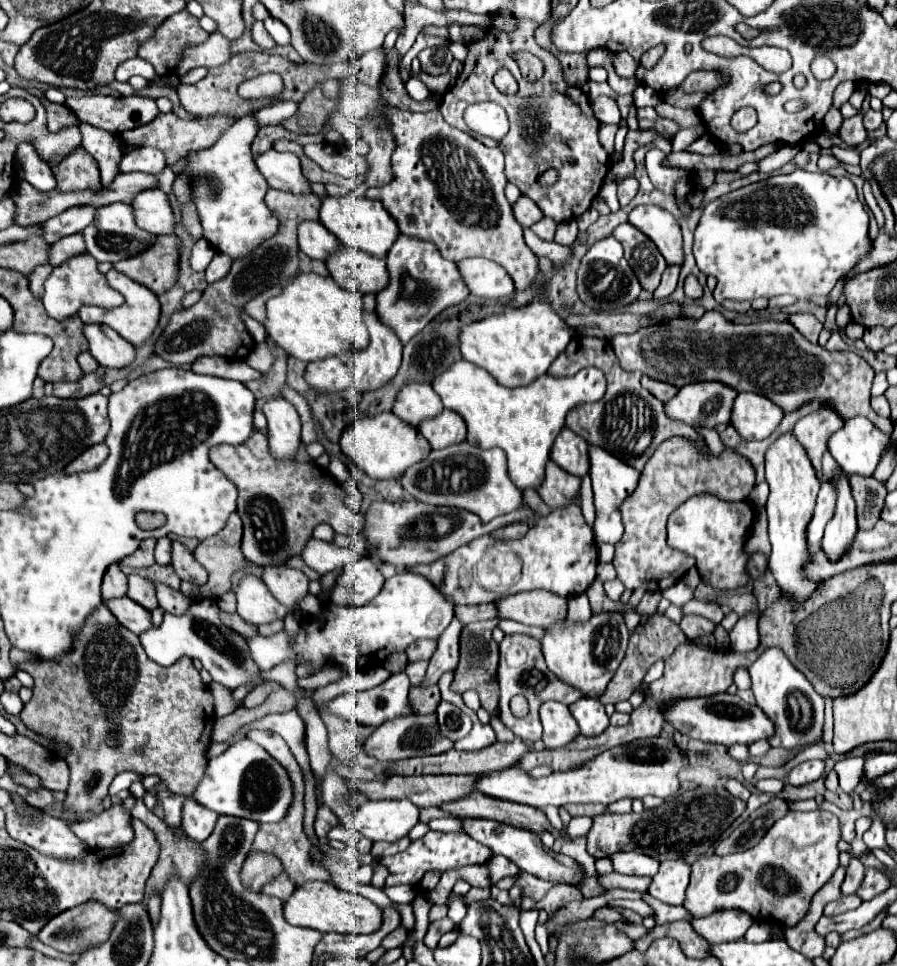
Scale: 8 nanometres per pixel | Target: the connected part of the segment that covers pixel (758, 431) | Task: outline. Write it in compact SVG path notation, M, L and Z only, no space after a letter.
M739 392L731 410L731 426L743 440L767 438L781 418L783 410L777 404L753 392Z

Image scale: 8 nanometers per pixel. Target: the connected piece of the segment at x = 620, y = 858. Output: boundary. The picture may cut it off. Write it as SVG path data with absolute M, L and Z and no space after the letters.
M617 852L617 856L611 856L613 866L619 874L631 874L631 876L655 876L659 862L651 856L643 856L639 852Z

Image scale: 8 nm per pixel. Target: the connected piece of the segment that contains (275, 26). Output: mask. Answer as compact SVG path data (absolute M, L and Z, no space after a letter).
M267 18L267 20L263 20L263 24L265 24L265 30L271 34L271 38L277 42L277 44L281 44L281 46L287 46L289 44L289 38L291 38L291 34L289 34L289 30L287 30L287 26L283 24L283 22L279 22L277 18Z

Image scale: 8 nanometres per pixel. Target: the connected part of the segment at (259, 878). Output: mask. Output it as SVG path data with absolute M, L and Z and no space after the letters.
M251 852L243 864L241 880L245 888L261 890L263 884L273 880L283 870L281 860L275 854L267 852Z

